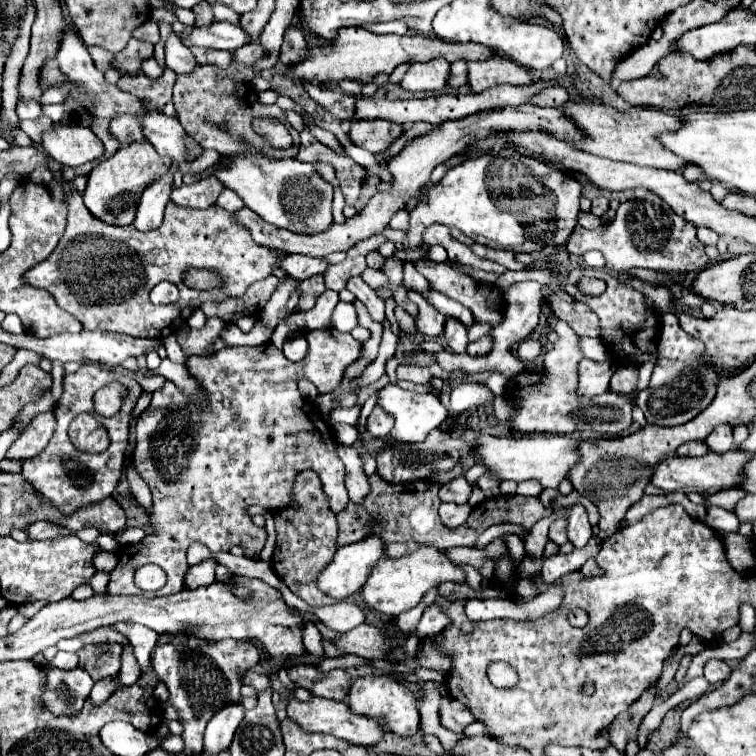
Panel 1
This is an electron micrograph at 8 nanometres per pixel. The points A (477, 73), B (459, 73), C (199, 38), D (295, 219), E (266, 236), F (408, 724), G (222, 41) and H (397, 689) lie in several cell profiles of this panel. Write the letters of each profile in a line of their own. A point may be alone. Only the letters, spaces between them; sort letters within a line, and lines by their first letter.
A
B
C G
D
E
F H

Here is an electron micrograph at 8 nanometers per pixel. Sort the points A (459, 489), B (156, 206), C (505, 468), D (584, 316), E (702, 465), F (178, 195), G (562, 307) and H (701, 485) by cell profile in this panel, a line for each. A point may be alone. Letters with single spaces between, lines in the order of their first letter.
A
B
C
D G
E H
F

